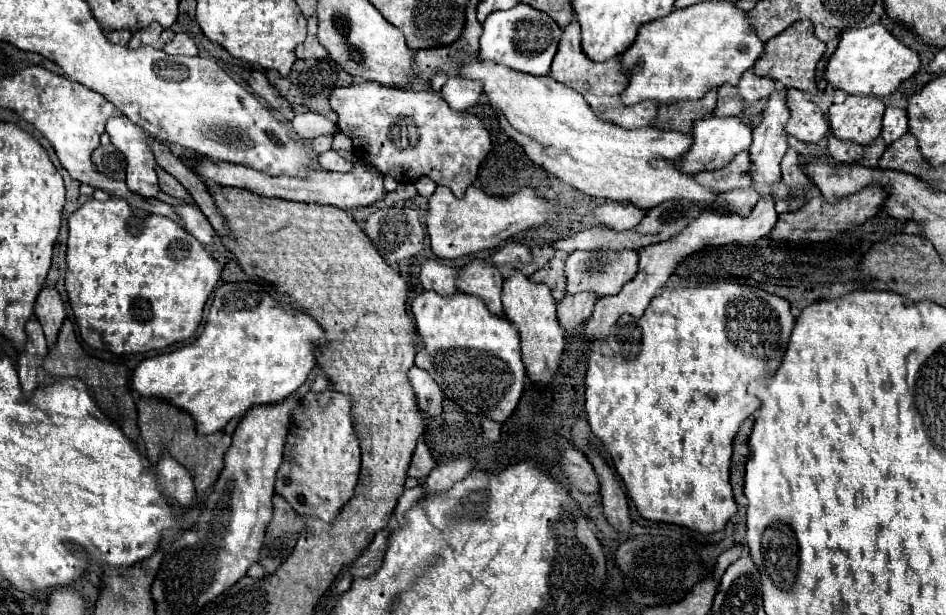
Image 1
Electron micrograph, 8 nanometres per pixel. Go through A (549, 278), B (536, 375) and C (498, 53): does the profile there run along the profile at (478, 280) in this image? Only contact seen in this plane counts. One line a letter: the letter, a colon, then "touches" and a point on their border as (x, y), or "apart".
A: apart
B: touches (500, 298)
C: apart

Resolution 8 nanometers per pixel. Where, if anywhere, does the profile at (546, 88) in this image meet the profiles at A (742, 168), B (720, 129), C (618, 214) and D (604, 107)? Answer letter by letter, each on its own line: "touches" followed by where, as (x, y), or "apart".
A: touches (704, 186)
B: touches (682, 156)
C: touches (624, 201)
D: touches (591, 107)

